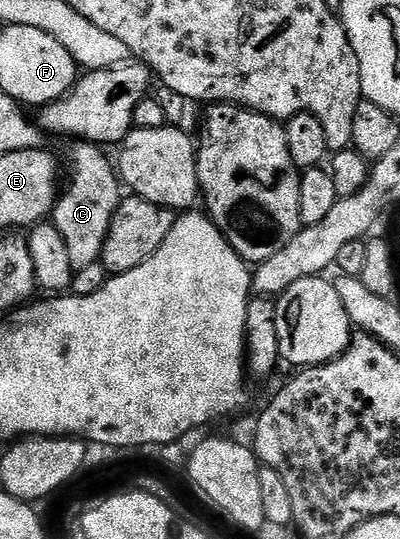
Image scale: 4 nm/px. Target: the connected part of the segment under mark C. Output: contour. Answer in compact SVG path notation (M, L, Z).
M81 140L71 141L60 153L60 162L64 167L64 182L70 187L59 193L54 203L52 221L60 232L64 245L68 248L68 260L73 271L88 268L88 264L96 264L102 257L102 245L106 239L108 228L112 224L114 214L118 211L118 203L124 197L123 187L115 163L103 147Z

